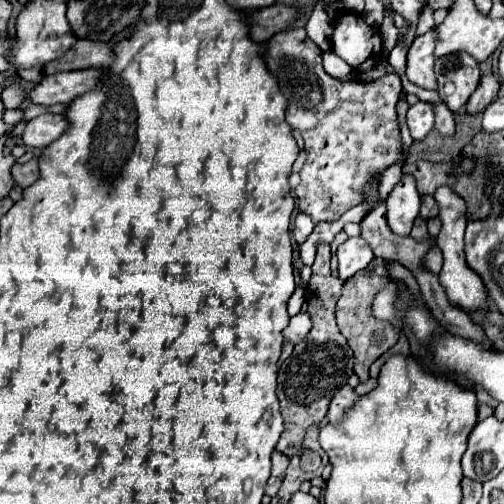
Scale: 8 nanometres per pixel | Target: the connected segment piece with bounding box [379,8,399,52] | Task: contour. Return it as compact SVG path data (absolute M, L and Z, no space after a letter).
M385 8L385 18L383 18L383 24L381 24L381 28L379 28L381 38L383 38L383 48L385 48L385 52L391 52L391 50L393 50L393 46L395 46L395 42L397 42L397 34L399 34L399 30L397 30L391 14L393 14L391 8Z

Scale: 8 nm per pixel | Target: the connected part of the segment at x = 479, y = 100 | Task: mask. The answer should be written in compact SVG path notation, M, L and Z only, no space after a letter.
M483 74L481 84L477 86L477 90L471 94L469 102L465 104L467 114L479 114L479 112L483 112L493 102L497 92L499 92L499 80L493 74Z

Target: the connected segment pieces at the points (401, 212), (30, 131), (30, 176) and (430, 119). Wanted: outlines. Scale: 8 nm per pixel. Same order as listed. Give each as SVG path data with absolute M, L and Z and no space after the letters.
M401 174L401 180L387 196L387 222L393 232L407 236L411 232L413 220L419 214L421 196L417 192L417 182L409 174Z
M47 112L47 114L41 114L33 120L29 120L29 124L25 126L25 132L23 132L23 142L25 142L25 146L45 148L55 138L59 138L67 128L69 128L69 120L65 114Z
M33 158L33 160L29 160L27 164L15 164L11 174L13 174L13 178L15 178L15 182L17 182L19 186L27 188L27 186L31 186L31 184L37 180L37 176L39 176L39 160Z
M417 102L417 104L409 106L407 126L411 130L413 140L425 138L433 130L433 124L435 124L435 112L433 112L431 102Z

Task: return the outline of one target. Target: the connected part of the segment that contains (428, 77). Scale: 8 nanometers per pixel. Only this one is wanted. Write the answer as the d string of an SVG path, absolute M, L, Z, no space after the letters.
M437 28L429 30L423 36L417 36L415 42L409 48L407 56L407 78L427 90L437 88L437 80L433 74L433 64L435 64L435 42L437 42Z

